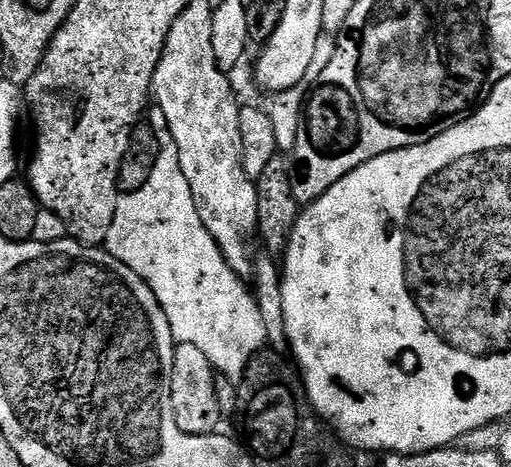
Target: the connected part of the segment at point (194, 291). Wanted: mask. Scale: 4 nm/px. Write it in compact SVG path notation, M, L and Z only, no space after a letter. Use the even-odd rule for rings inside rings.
M154 109L152 113L156 147L149 178L144 179L139 192L113 209L103 246L155 292L174 339L199 348L224 381L235 382L248 368L249 354L266 345L263 318L250 287L245 287L243 279L229 267L203 224L199 208L195 208L195 196L191 196L191 184L183 176L163 112Z

